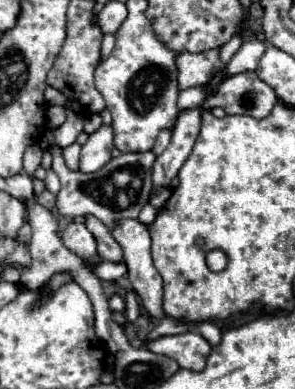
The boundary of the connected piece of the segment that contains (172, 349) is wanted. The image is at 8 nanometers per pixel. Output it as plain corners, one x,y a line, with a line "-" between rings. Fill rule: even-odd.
184,332
176,336
162,336
154,342
146,344
148,350
154,354
168,356
178,362
180,368
202,372
206,366
206,358
212,350
212,346
198,334
198,332

